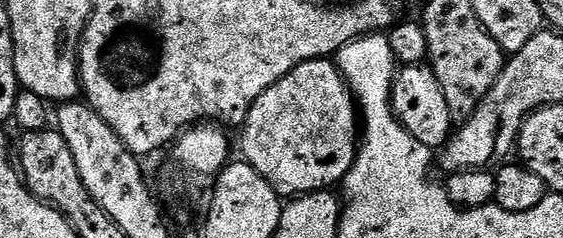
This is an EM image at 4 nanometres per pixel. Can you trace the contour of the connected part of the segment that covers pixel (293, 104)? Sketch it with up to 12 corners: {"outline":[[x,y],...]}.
{"outline":[[330,58],[257,97],[247,164],[280,196],[342,184],[361,115]]}

